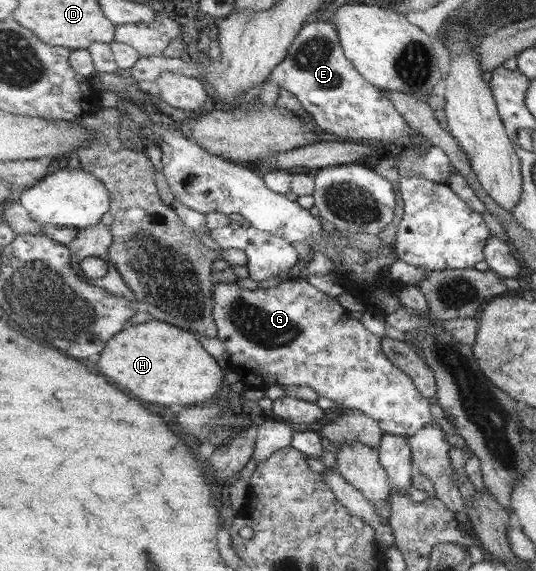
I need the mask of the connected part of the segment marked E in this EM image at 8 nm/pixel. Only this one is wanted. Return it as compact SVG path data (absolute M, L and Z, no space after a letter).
M326 21L305 23L288 56L274 68L269 80L295 95L301 106L314 118L320 130L343 137L346 141L383 147L387 144L408 146L414 129L392 104L382 89L374 86L352 64L342 48L334 24Z

